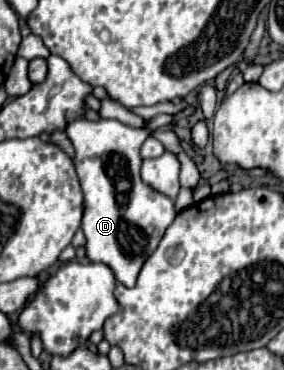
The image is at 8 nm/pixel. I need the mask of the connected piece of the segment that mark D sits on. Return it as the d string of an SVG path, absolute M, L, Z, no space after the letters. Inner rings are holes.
M159 114L145 122L145 126L135 128L119 120L75 120L67 126L67 136L75 146L75 168L81 188L83 188L83 222L81 228L87 238L87 258L91 262L107 264L115 278L133 286L137 274L157 248L165 234L165 228L177 216L175 202L161 192L155 192L141 180L141 156L139 148L143 140L153 132L153 128L163 128L171 124L173 116Z

